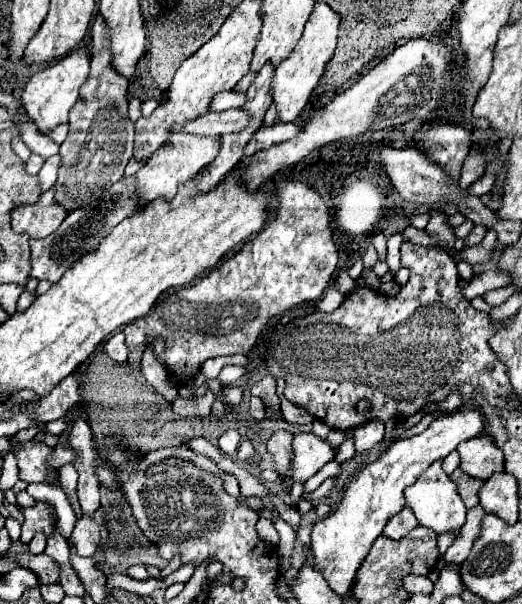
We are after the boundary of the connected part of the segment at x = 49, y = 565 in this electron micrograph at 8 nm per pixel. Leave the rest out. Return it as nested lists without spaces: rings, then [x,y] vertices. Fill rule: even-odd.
[[[44,552],[36,554],[36,556],[18,556],[18,562],[24,568],[36,570],[42,584],[58,584],[60,582],[60,574],[62,574],[60,564],[54,562],[50,556],[46,556]]]

